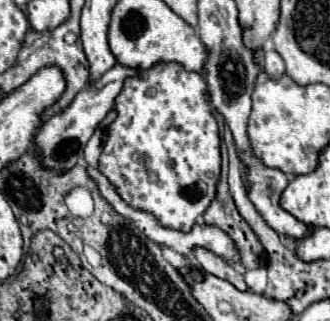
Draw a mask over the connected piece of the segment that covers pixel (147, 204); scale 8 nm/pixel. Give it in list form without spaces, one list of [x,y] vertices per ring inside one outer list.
[[[159,61],[153,69],[139,71],[137,77],[127,77],[115,101],[117,117],[107,127],[107,139],[99,157],[99,171],[117,189],[119,197],[133,209],[153,215],[167,229],[189,231],[199,215],[215,199],[221,173],[219,127],[209,105],[209,93],[203,75],[185,71],[183,65]]]

